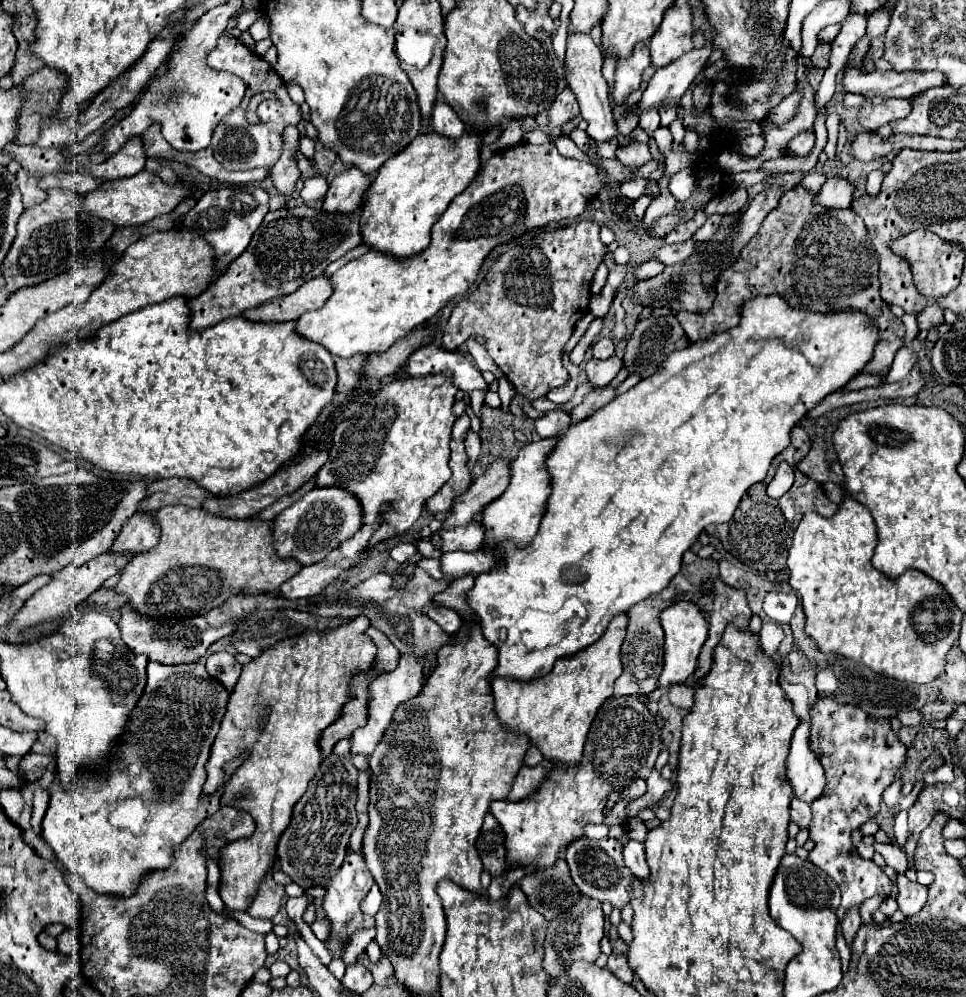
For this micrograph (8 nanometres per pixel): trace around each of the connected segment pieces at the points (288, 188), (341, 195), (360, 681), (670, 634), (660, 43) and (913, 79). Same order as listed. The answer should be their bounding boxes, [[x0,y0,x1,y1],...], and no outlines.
[[271,126,301,199],[323,167,371,213],[319,671,371,757],[659,601,707,687],[649,5,693,67],[843,69,947,99]]

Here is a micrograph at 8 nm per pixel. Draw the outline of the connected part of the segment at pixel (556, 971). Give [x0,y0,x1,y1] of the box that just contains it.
[543,895,603,975]

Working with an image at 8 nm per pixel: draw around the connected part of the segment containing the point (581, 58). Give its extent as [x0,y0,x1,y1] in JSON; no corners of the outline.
[567,33,617,141]

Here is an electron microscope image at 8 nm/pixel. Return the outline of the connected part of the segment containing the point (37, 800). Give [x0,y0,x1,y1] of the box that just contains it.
[31,787,49,835]

